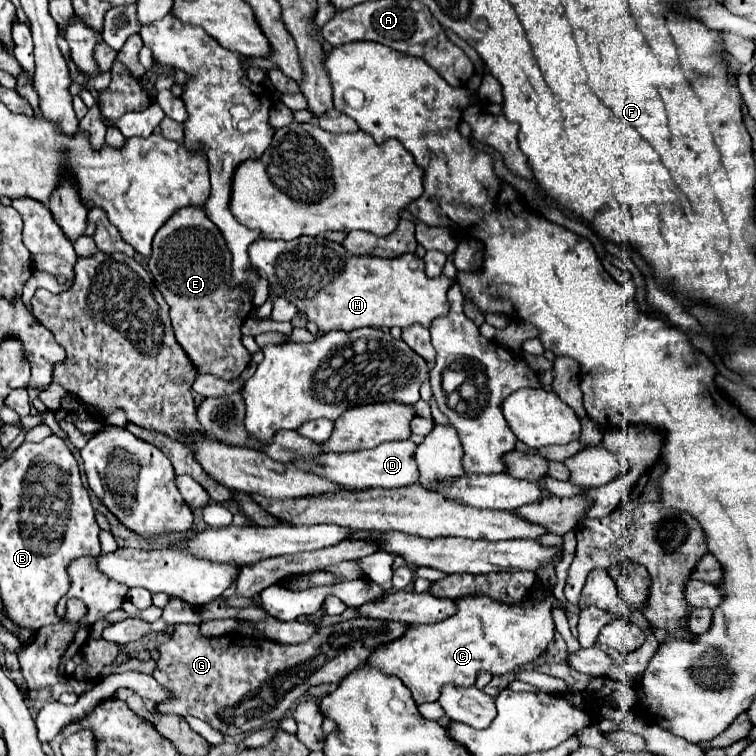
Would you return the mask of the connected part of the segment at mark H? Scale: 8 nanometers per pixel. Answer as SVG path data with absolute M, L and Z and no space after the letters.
M299 236L295 240L269 240L259 238L249 246L251 264L269 280L271 290L297 306L309 322L317 324L319 332L343 330L351 332L355 328L407 328L415 322L429 326L433 318L445 316L449 312L447 290L453 280L439 276L427 278L423 260L417 254L401 254L395 258L377 258L377 256L355 256L343 248L343 244L331 242L323 236Z

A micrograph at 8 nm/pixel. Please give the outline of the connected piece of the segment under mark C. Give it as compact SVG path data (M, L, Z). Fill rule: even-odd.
M467 596L455 600L457 612L435 624L411 624L407 632L389 644L377 646L367 664L379 668L385 674L397 676L411 692L417 704L435 702L441 688L451 684L457 688L469 688L475 684L481 670L491 674L507 674L535 662L553 640L555 622L551 608L557 600L507 606L487 596Z

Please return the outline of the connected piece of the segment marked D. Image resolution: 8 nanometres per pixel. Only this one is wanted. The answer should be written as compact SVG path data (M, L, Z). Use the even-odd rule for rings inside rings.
M397 440L397 442L383 442L371 450L359 450L359 452L347 452L347 454L319 454L315 458L299 458L291 466L311 472L319 478L325 478L333 484L341 484L353 490L361 488L399 488L399 486L411 486L419 478L417 464L413 460L415 456L415 444L411 440Z

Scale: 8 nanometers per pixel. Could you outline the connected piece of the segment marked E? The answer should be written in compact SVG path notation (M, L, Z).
M181 208L159 228L153 238L149 272L171 308L175 338L199 372L223 380L237 378L251 362L251 352L241 342L241 324L255 306L249 284L231 286L231 252L203 208Z

